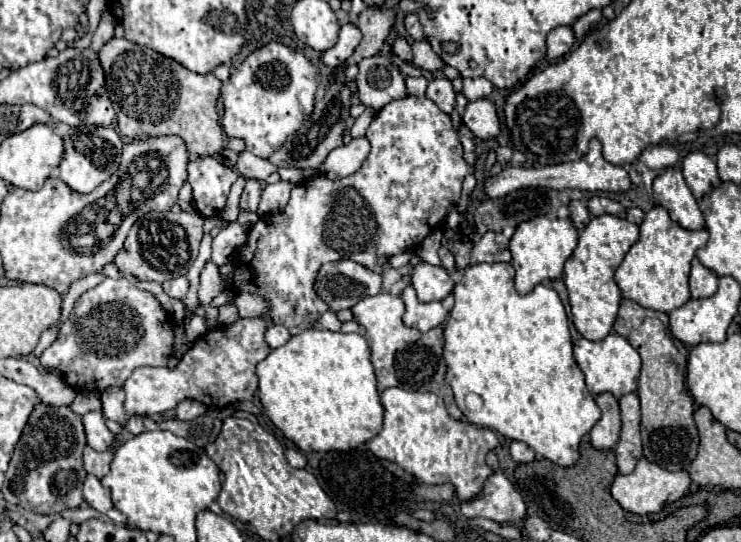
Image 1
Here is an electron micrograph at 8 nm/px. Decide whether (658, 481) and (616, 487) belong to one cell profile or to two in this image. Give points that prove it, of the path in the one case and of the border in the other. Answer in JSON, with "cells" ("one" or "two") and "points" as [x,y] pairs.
{"cells":"one","points":[[638,492]]}

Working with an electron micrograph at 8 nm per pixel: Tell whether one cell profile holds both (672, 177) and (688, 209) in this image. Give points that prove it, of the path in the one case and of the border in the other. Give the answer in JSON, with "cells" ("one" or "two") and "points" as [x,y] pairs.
{"cells":"one","points":[[681,189],[690,207]]}

